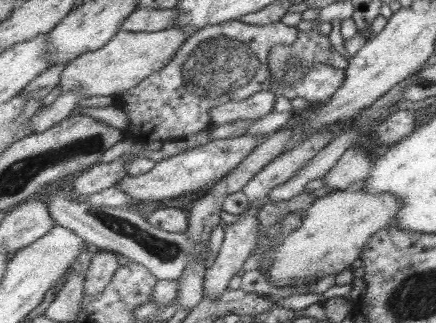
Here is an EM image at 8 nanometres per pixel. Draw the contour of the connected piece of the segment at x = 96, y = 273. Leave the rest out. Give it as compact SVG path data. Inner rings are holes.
M95 249L95 255L84 275L84 293L88 296L101 293L120 264L120 257L114 252Z

